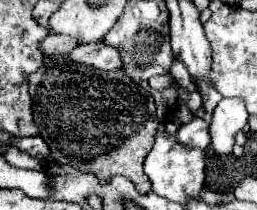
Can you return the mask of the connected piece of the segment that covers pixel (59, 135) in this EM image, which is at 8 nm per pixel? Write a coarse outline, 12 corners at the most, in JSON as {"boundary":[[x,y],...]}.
{"boundary":[[45,57],[33,117],[57,163],[147,193],[149,91]]}

